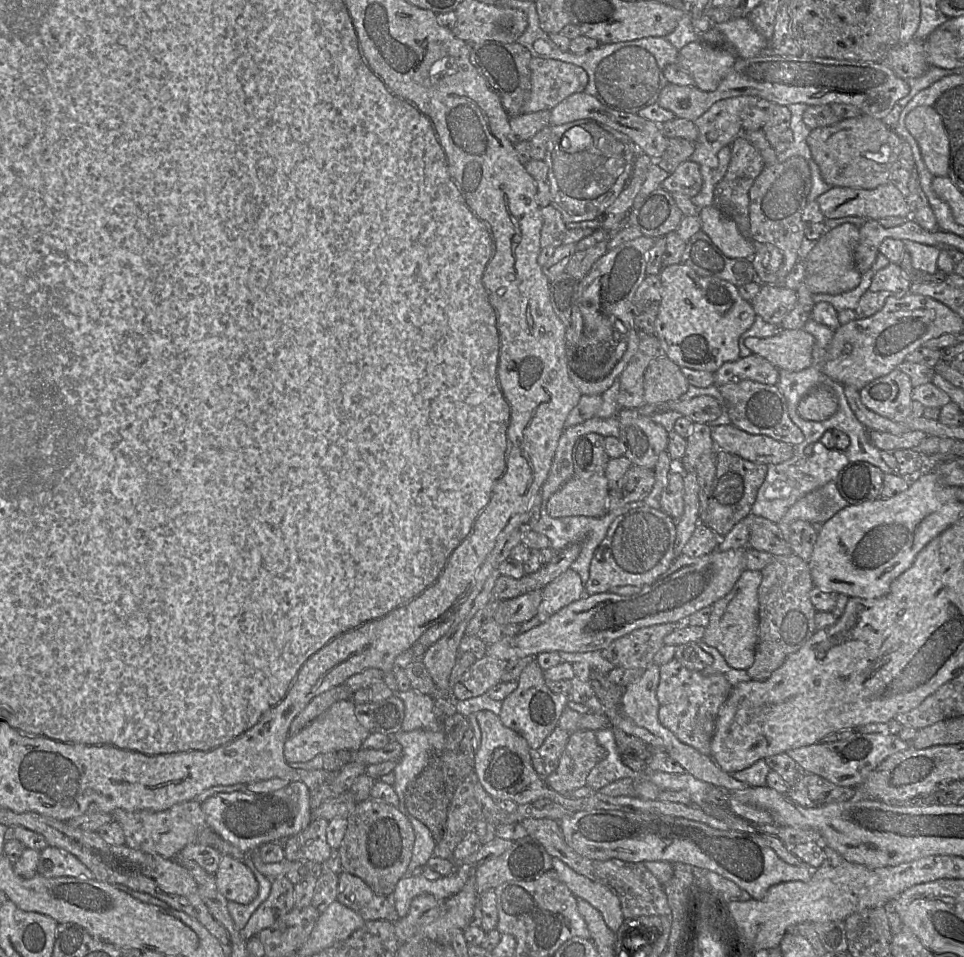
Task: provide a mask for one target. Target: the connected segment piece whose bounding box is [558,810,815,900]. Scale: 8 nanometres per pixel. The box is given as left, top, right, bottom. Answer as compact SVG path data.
M620 810L575 812L558 821L566 844L589 859L619 859L625 862L680 862L707 869L731 880L753 899L764 898L773 885L790 881L808 882L813 870L808 864L790 865L766 845L758 834L718 830L701 822L656 813Z

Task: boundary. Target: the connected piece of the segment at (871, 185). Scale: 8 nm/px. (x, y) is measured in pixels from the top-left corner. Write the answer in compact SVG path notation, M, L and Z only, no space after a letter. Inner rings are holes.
M863 114L811 130L807 144L823 180L831 187L874 189L889 182L892 165L901 152L901 138L894 130L882 120Z

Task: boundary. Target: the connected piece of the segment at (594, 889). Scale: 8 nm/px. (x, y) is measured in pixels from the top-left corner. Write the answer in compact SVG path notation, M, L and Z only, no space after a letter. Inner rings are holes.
M552 857L552 866L559 879L567 886L570 892L577 899L585 900L598 910L606 926L613 932L617 932L624 920L617 896L607 887L576 873L555 857Z

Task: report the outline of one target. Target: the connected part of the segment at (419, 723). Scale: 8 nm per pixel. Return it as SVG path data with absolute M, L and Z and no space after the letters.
M410 689L405 692L394 692L404 704L404 719L401 730L410 732L414 730L437 731L443 729L443 723L437 722L432 710L434 698Z

